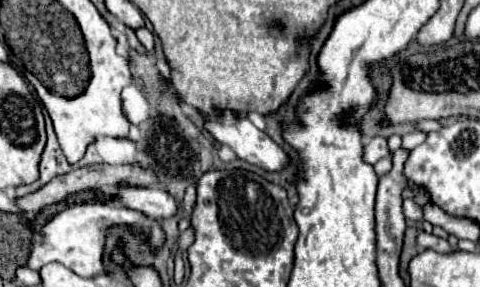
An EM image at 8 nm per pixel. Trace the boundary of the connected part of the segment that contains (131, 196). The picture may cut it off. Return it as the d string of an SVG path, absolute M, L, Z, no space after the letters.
M121 186L115 200L125 204L127 208L133 208L157 220L165 220L165 218L179 214L177 200L165 188L159 188L159 186L155 188Z

